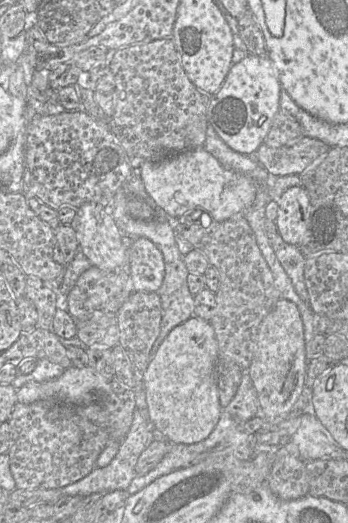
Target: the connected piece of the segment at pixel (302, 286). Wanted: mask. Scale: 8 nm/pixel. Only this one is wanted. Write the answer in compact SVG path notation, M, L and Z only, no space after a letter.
M281 235L269 239L275 255L290 278L299 297L309 305L309 294L304 279L304 267L306 258L300 252L298 245L286 243Z

